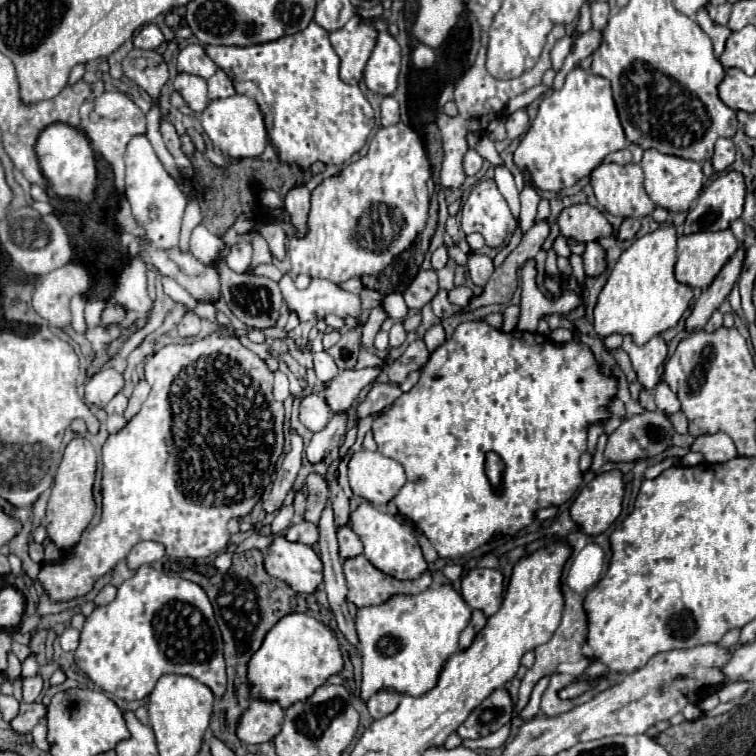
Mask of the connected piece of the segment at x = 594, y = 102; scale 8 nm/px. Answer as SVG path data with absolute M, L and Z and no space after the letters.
M575 67L565 85L539 103L539 113L523 135L515 165L531 175L537 189L561 191L587 177L609 153L625 147L625 133L615 109L611 85L605 77Z

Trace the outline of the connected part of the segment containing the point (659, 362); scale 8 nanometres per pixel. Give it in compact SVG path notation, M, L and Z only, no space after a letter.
M657 335L649 343L639 347L631 341L631 337L623 337L621 347L631 357L633 369L637 373L637 381L643 385L643 389L655 389L655 385L663 377L663 365L667 359L665 341Z

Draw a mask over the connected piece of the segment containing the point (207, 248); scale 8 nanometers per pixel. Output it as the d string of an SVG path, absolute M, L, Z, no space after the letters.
M195 227L193 229L189 249L199 261L211 263L217 257L221 247L223 247L223 241L217 235L213 235L207 227Z

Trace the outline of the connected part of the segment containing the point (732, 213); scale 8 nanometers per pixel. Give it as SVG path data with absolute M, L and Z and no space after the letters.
M739 171L717 177L691 205L683 233L723 231L741 217L745 203L745 179Z

